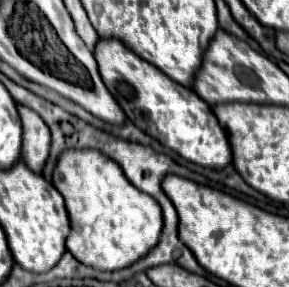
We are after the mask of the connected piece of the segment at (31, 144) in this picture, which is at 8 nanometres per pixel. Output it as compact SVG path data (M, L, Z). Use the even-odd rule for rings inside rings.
M17 103L17 111L23 125L23 143L21 143L21 157L27 167L35 173L41 173L47 155L49 155L49 127L33 109Z

